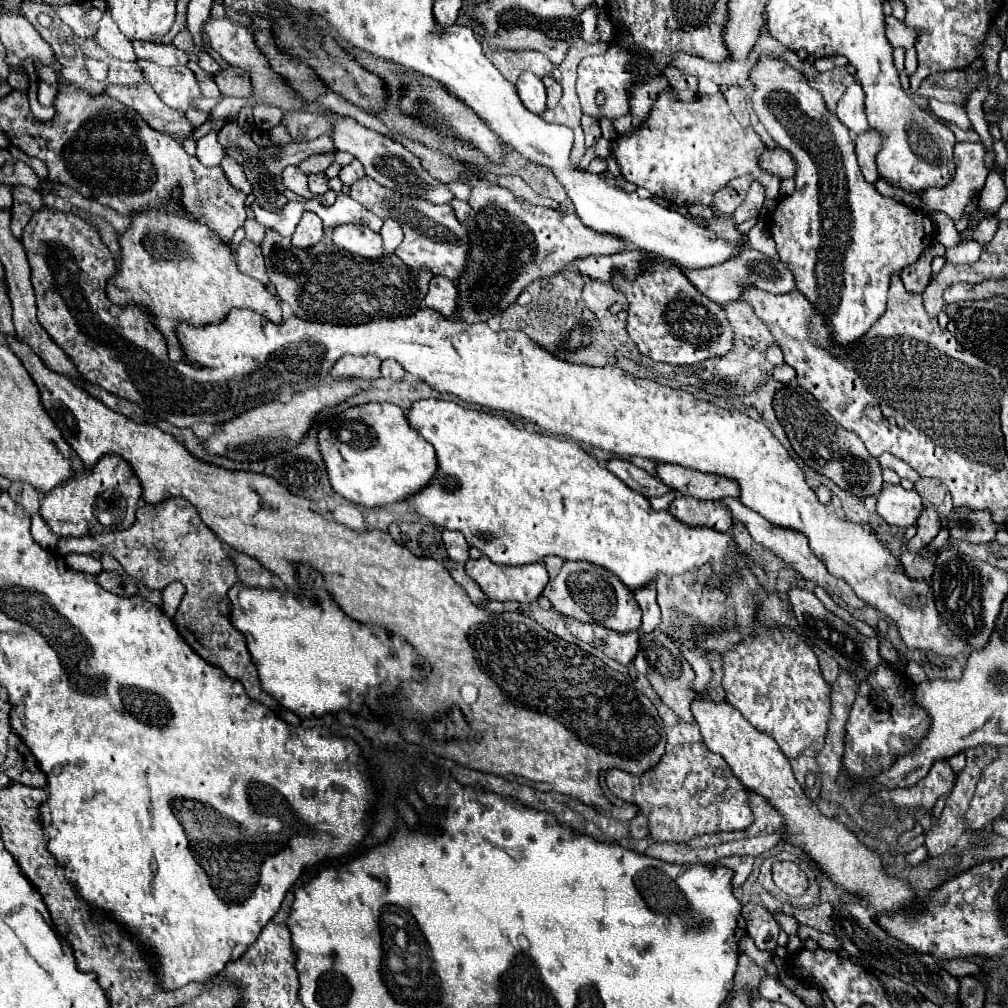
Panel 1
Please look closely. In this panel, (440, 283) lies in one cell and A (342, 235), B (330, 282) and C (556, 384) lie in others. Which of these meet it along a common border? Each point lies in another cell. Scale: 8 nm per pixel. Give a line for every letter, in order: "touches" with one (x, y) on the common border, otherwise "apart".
A: apart
B: touches (426, 293)
C: touches (437, 312)

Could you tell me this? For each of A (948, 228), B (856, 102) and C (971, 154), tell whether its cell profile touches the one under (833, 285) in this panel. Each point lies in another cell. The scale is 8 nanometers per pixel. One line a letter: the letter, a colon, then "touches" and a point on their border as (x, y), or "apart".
A: touches (934, 227)
B: touches (843, 124)
C: touches (924, 211)

